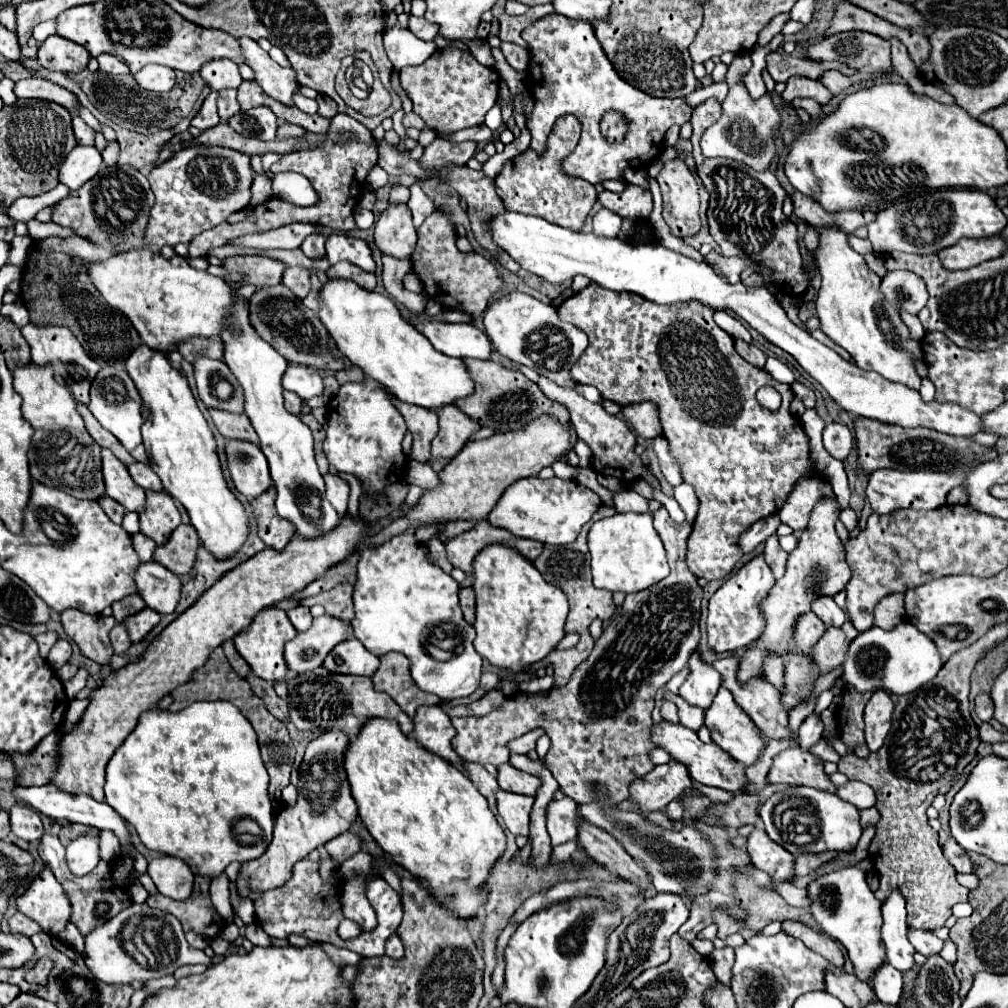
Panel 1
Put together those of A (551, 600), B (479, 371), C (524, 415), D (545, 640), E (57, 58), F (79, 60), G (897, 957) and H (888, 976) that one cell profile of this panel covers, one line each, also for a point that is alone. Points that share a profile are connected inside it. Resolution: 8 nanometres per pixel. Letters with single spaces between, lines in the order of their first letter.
A D
B C
E F
G
H

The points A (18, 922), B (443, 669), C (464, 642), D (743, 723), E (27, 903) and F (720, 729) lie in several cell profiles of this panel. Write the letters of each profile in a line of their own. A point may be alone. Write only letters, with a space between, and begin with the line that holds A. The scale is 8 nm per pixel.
A
B C
D F
E

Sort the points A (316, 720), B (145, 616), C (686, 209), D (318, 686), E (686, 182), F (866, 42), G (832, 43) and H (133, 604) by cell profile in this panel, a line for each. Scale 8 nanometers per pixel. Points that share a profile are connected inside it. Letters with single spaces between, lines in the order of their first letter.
A D
B
C E
F G
H

